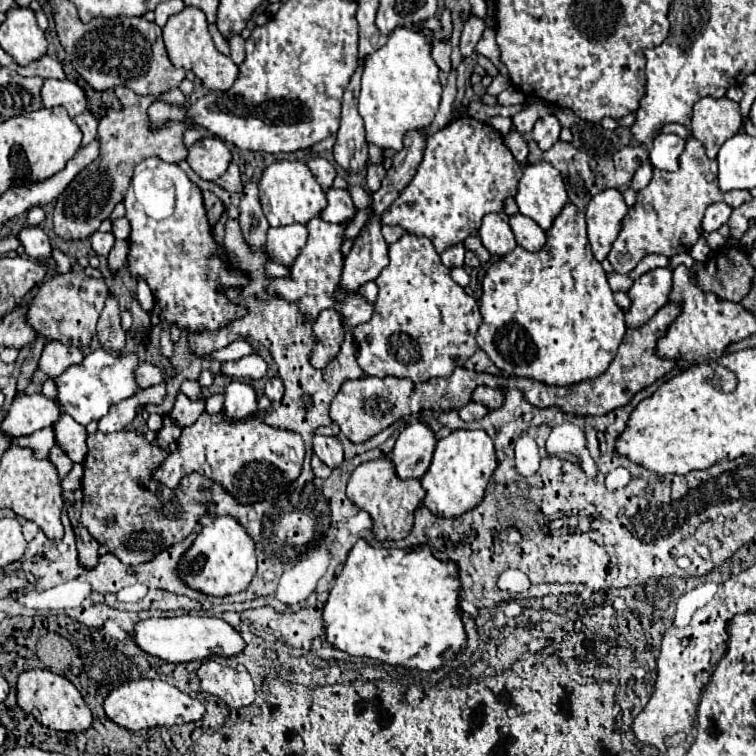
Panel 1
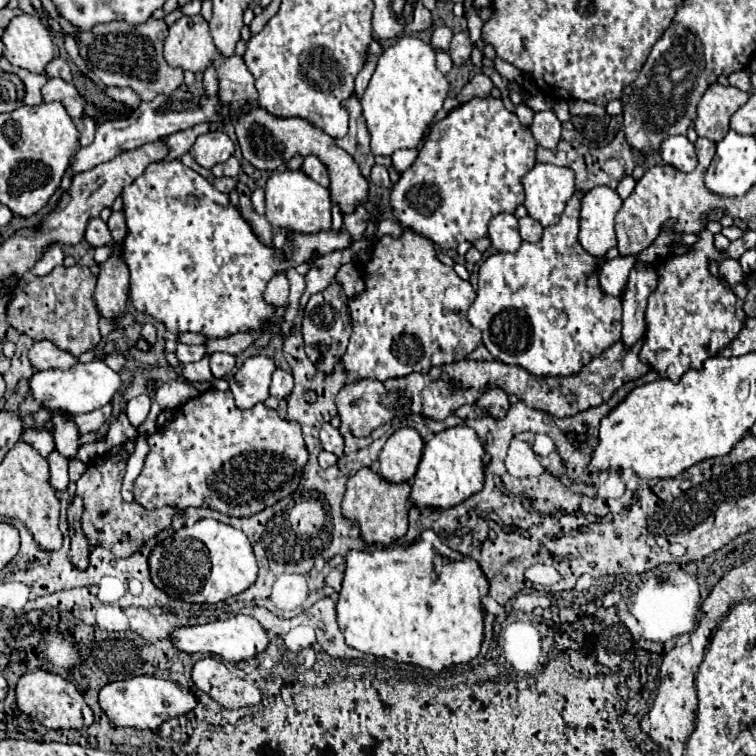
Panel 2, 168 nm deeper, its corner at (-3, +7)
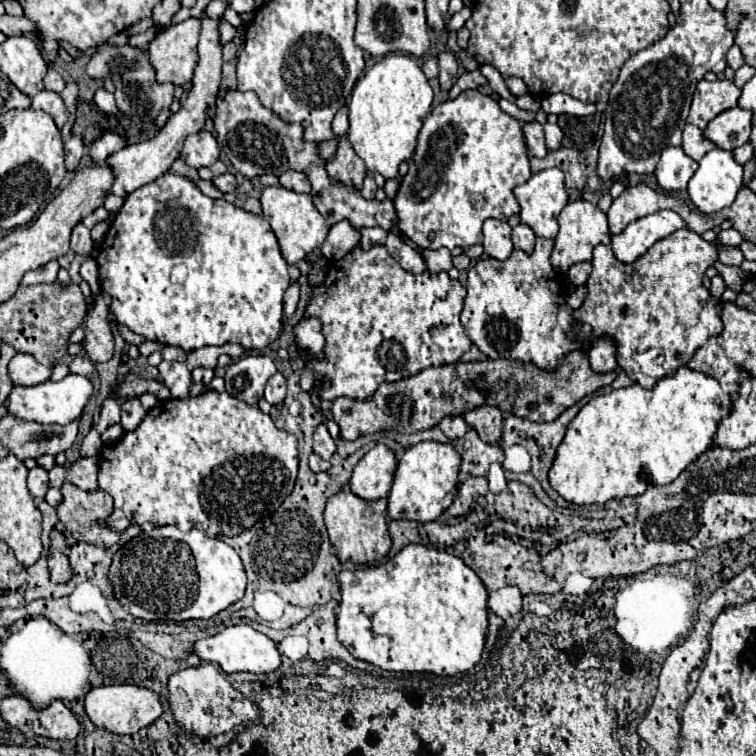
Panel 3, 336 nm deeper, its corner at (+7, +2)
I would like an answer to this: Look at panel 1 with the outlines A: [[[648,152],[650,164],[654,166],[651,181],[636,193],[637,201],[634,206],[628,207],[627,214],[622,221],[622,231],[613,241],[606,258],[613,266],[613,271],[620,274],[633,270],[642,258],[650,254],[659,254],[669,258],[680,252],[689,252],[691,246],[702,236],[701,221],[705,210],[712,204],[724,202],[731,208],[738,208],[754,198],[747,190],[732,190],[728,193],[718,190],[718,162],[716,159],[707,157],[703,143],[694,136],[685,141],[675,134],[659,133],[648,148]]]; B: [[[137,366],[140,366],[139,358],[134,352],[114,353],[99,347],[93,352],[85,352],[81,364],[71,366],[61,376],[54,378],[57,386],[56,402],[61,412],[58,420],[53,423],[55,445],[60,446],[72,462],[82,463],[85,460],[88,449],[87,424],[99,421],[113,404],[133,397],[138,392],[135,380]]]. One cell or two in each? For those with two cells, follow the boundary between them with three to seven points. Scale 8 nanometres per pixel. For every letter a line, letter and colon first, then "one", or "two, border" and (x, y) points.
A: two, border (686, 141), (678, 158), (678, 167), (674, 171), (654, 168)
B: two, border (61, 413), (68, 413), (84, 427)

